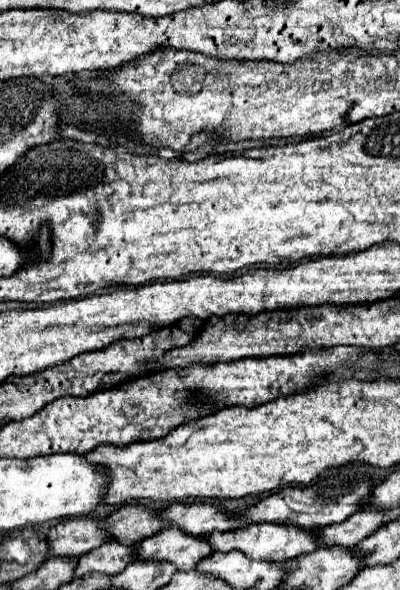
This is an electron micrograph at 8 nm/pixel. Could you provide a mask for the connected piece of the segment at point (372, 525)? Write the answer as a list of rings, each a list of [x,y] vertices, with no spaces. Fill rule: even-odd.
[[[359,510],[353,516],[349,516],[345,522],[319,528],[315,530],[315,534],[323,546],[353,548],[355,544],[371,536],[381,526],[381,520],[383,520],[381,510]]]

